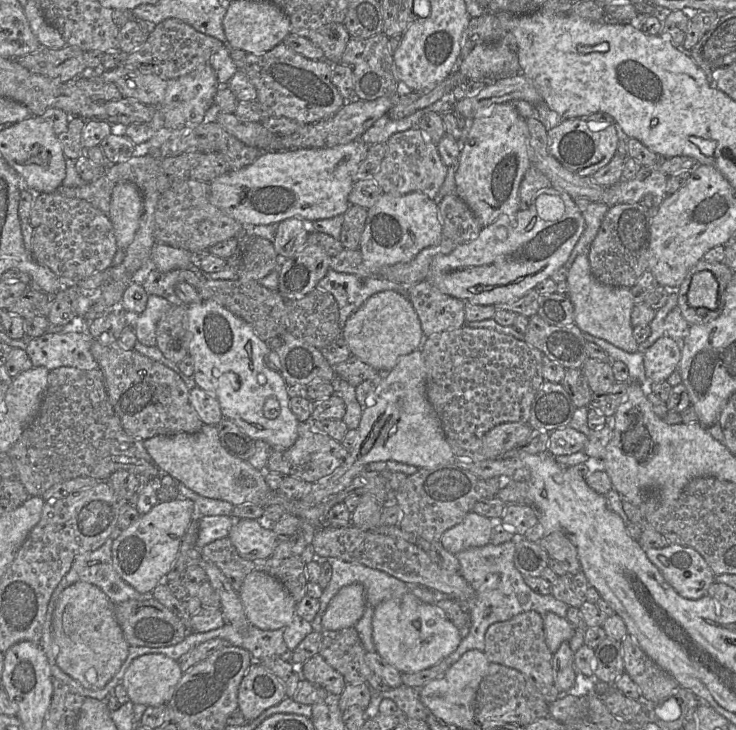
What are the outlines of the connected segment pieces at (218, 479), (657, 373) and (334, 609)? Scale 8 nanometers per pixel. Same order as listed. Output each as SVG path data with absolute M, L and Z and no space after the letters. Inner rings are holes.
M203 424L196 433L157 435L144 440L143 444L162 473L169 474L201 496L225 500L234 506L242 503L260 505L271 491L265 481L264 471L257 470L247 460L226 451L215 425Z
M664 335L644 352L644 366L648 385L662 382L678 368L682 354L682 341Z
M359 583L342 587L329 602L321 625L324 631L353 627L365 611L365 591Z

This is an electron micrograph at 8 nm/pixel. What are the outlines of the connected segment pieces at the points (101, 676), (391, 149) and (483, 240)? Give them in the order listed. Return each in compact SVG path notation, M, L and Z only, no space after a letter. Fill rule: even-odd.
M82 581L70 585L59 596L51 636L59 668L91 690L106 686L126 660L130 647L117 621L115 605L100 588Z
M410 128L392 135L385 143L385 156L374 174L373 180L384 193L405 195L421 192L434 199L447 175L447 166L442 161L437 145L418 128Z
M551 186L540 190L528 209L519 210L514 216L501 216L483 227L476 239L458 246L449 254L436 256L431 262L427 279L441 292L464 303L495 305L514 301L564 266L584 229L585 220L574 199L565 191Z

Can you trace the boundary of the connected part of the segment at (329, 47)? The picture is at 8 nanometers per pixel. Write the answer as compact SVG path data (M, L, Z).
M329 23L307 37L313 45L322 49L324 59L331 64L340 63L350 38L343 23Z

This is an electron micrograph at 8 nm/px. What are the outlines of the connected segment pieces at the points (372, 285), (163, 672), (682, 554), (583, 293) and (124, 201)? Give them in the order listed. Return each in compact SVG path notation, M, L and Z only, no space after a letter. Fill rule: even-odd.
M329 269L316 288L334 296L339 309L339 325L343 330L350 315L370 296L385 290L394 290L406 296L409 287L381 277L362 277Z
M145 654L132 661L121 685L134 704L168 704L183 672L178 661L163 654Z
M669 544L646 550L646 556L682 597L696 600L707 595L715 574L692 547Z
M589 249L576 257L568 271L566 282L569 286L569 298L574 305L574 324L584 332L601 338L630 353L640 350L633 336L631 313L634 302L631 289L612 287L600 283L591 272Z
M132 182L117 184L111 194L108 216L118 246L112 266L122 263L127 247L133 241L143 213L143 195Z

